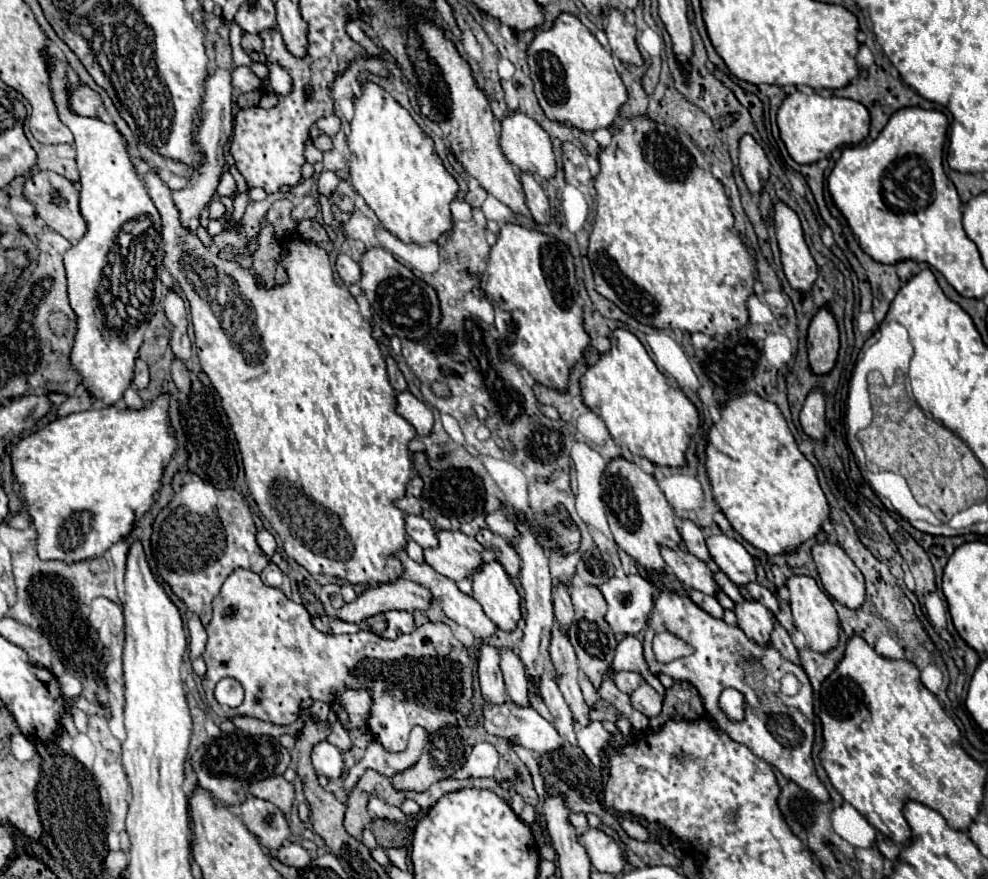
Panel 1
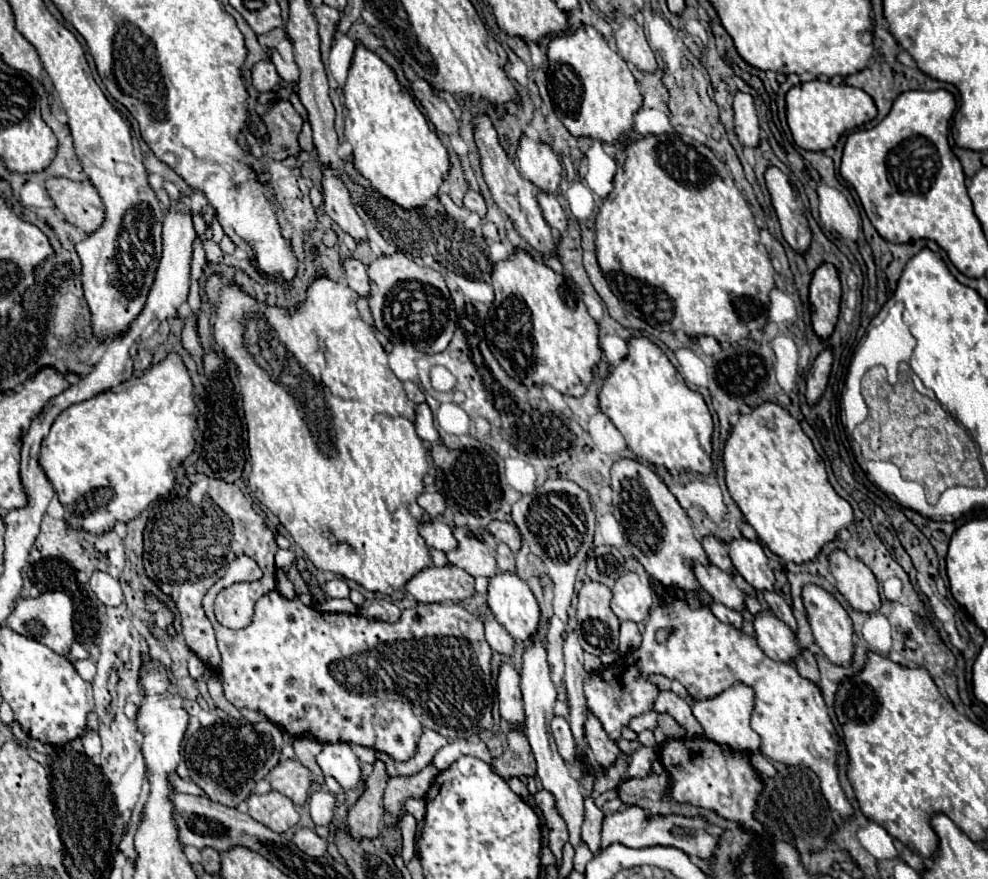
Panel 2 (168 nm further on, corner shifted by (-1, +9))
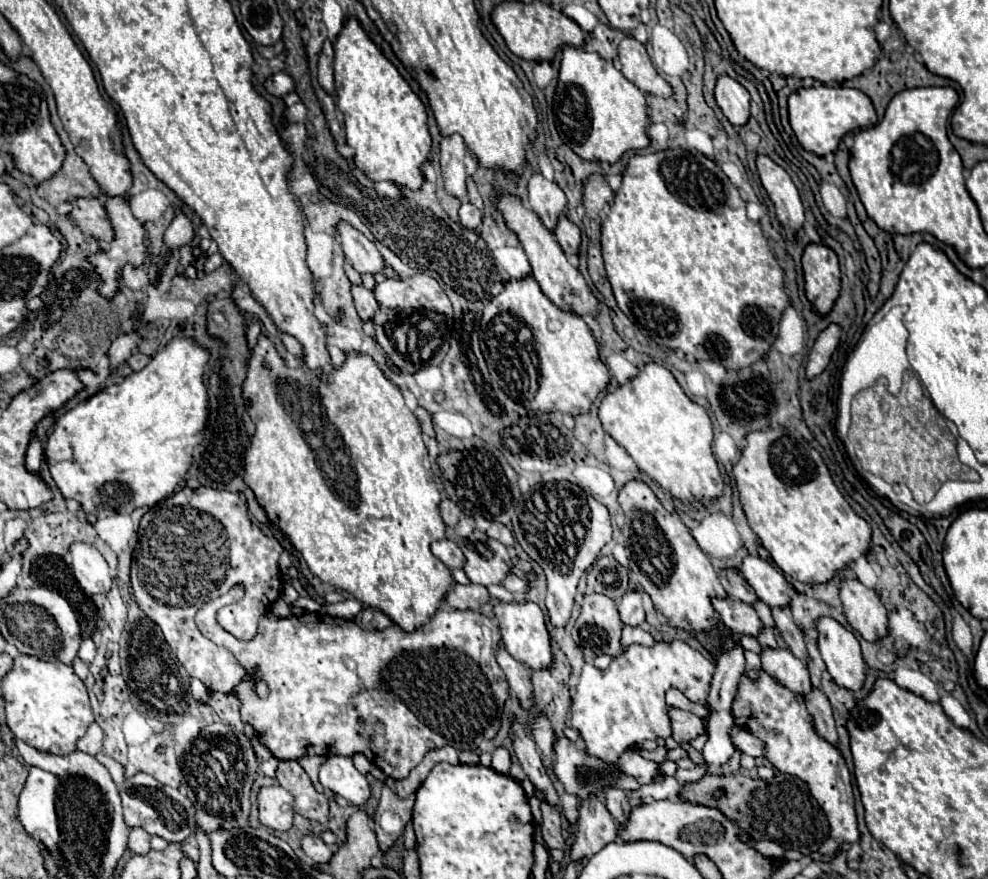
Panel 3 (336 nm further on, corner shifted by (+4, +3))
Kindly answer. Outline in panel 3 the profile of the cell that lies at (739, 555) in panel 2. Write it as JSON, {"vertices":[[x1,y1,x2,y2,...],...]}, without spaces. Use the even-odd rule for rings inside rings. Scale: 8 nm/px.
{"vertices":[[747,555,739,565,739,571,763,603,767,603,769,607,789,605,787,581,771,563,763,561,761,557]]}

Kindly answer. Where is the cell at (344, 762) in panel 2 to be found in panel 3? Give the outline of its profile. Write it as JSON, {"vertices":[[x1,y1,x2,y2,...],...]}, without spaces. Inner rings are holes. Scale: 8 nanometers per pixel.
{"vertices":[[329,755,319,767,319,781,323,787,345,797,357,807,369,799,369,783,365,775,355,769,351,757]]}

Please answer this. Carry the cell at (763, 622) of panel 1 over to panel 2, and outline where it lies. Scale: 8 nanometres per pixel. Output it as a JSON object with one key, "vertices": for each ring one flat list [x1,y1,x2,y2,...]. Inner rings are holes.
{"vertices":[[762,611,754,617,754,629,758,647,774,661,794,663,794,659,800,655,800,647,796,643,796,635,782,623,778,617,774,617,770,611]]}

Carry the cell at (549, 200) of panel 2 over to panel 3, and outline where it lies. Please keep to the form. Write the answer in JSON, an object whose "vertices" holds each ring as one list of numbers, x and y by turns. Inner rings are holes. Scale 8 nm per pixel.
{"vertices":[[565,215,559,217,557,221,557,227,555,227,555,237,557,237,557,243,561,245,561,249,569,255,577,255,577,249,579,249,579,243,581,243,581,231,575,223,571,223]]}

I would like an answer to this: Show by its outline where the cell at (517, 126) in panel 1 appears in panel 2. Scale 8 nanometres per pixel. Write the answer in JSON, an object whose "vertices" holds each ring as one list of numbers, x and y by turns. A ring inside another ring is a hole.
{"vertices":[[522,135,518,145,518,171,524,179,536,185,542,193,558,193,562,179,562,165,558,155,546,143,534,143]]}

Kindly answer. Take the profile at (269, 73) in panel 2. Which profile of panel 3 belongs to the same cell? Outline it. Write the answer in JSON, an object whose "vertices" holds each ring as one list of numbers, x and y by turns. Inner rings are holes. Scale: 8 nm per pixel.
{"vertices":[[283,71,273,73,273,75,267,77,267,81,265,81,265,91,271,93,271,95,275,95,275,97,283,97,283,95,287,95,291,89,293,89,293,79,291,79,287,73,283,73]]}

